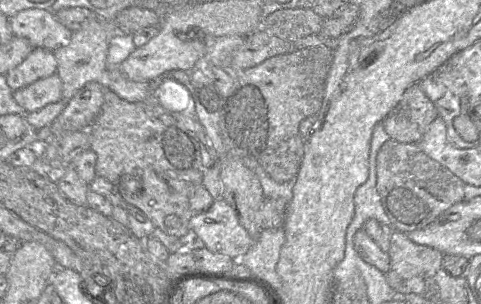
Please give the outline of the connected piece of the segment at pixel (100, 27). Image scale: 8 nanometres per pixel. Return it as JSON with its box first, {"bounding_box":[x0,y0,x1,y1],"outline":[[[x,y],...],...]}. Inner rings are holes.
{"bounding_box":[54,18,119,101],"outline":[[[97,18],[89,21],[79,30],[73,31],[68,45],[54,51],[57,60],[57,74],[62,81],[62,99],[68,101],[89,81],[104,79],[108,70],[107,54],[110,39],[119,33],[113,21]]]}

